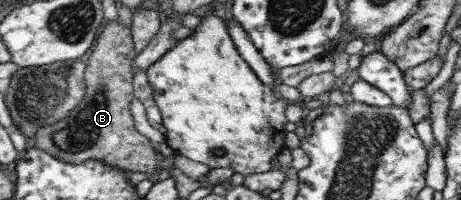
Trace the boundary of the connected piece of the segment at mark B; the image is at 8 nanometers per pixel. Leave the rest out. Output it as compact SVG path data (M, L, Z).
M118 21L106 22L105 24L104 30L96 39L96 45L85 56L85 67L83 68L85 92L80 103L68 111L61 120L37 127L29 144L66 163L79 164L89 159L95 159L126 171L140 171L156 175L158 170L154 158L156 149L152 147L146 137L134 128L130 112L128 112L128 105L133 97L130 79L131 61L135 56L131 27L124 27Z

